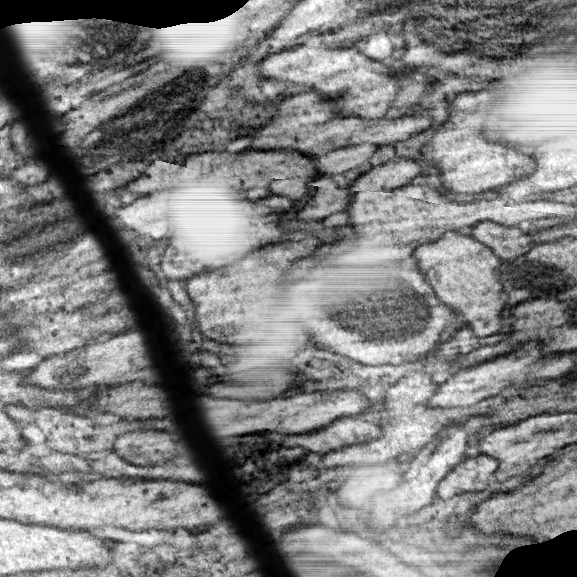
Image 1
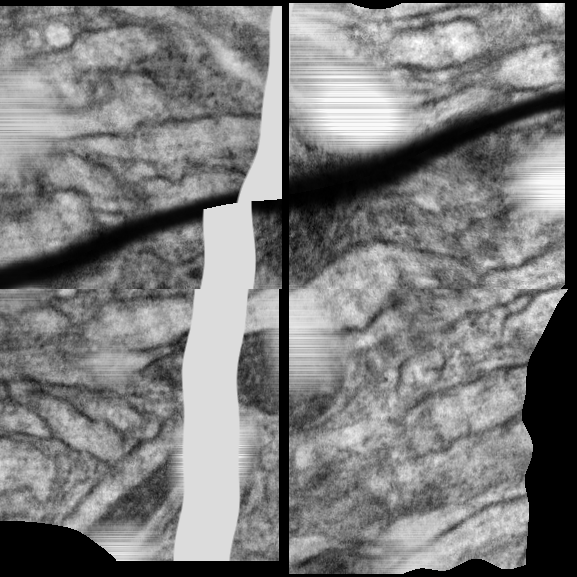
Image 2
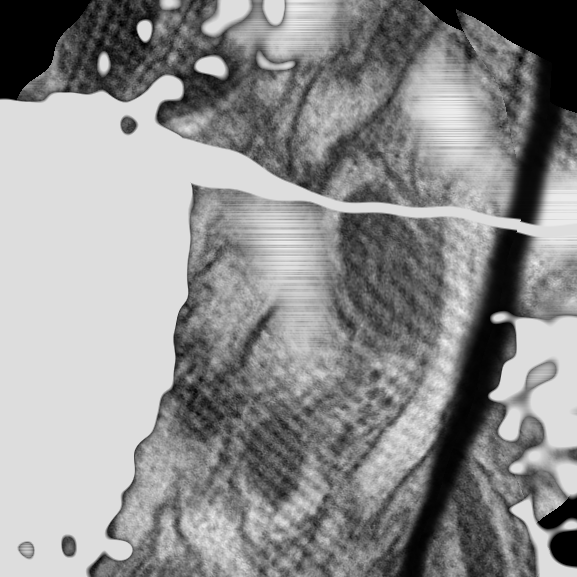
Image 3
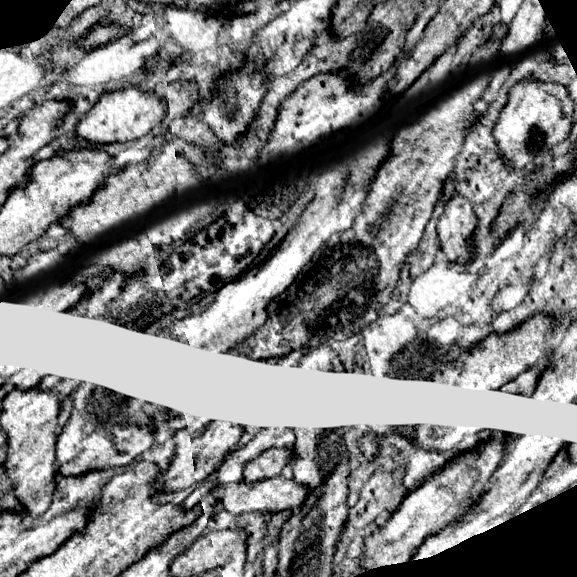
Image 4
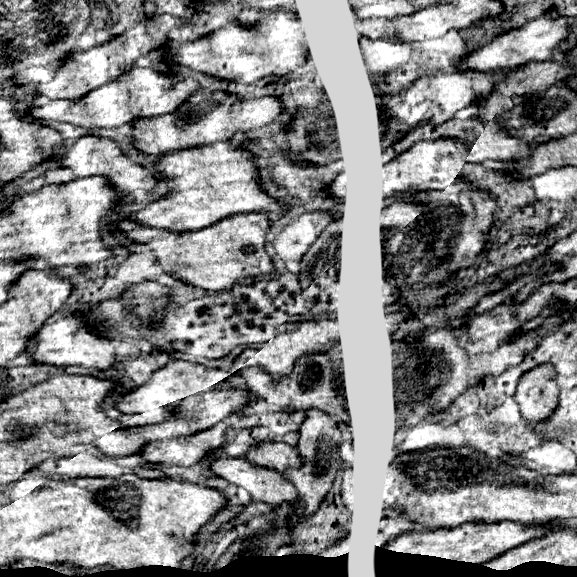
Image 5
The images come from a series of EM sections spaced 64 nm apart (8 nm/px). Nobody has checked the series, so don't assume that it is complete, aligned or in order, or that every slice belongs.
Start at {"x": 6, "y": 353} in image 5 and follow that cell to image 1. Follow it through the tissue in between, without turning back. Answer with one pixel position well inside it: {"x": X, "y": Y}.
{"x": 464, "y": 275}

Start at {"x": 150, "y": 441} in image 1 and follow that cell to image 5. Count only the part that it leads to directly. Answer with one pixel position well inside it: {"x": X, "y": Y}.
{"x": 537, "y": 395}

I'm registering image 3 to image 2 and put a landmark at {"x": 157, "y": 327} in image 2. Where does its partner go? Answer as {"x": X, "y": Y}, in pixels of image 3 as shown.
{"x": 415, "y": 437}

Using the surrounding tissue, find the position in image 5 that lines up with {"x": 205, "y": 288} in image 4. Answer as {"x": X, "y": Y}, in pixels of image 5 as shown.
{"x": 228, "y": 340}

